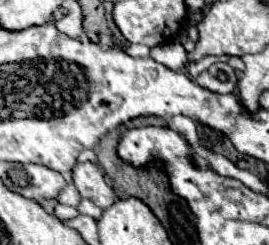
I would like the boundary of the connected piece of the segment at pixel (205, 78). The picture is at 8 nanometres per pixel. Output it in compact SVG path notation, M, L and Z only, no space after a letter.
M217 62L213 64L209 70L201 72L195 82L201 86L201 88L207 88L211 92L217 92L217 94L231 94L235 92L237 88L237 76L235 76L235 70L229 66L229 64L223 64L223 62Z

